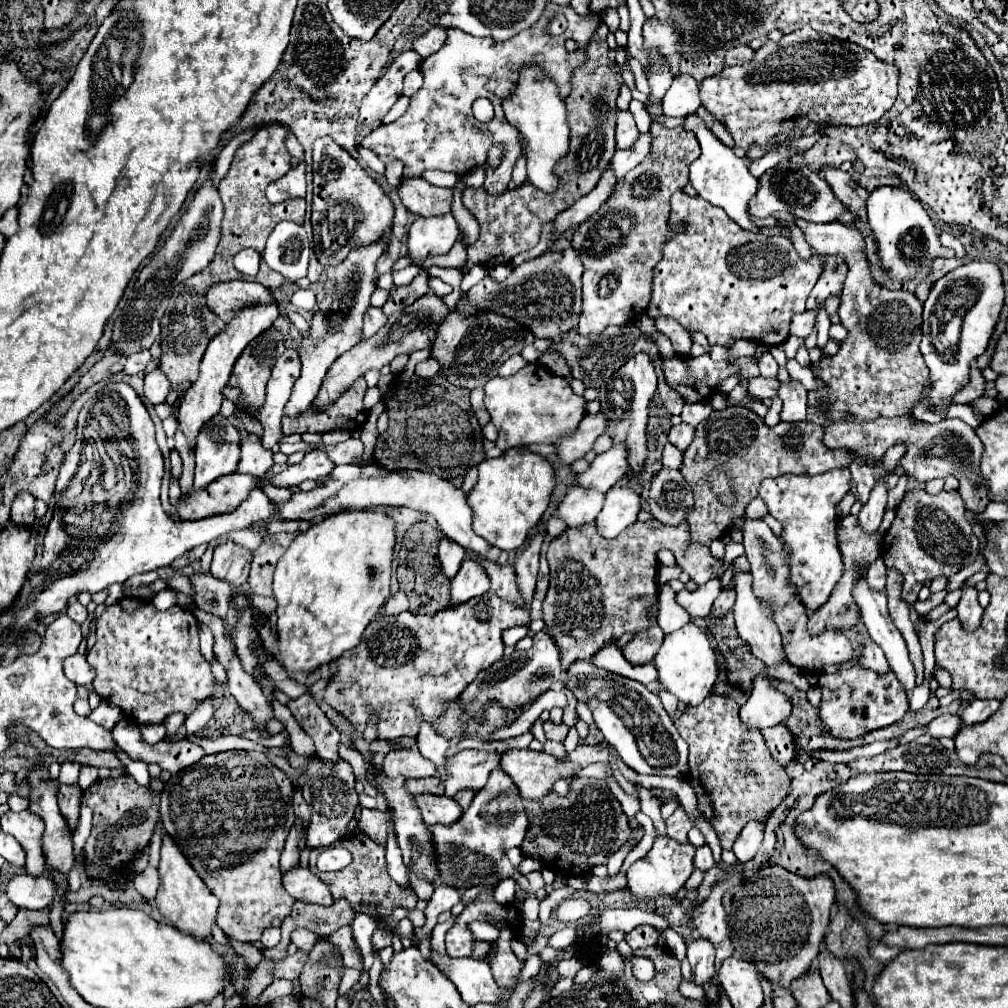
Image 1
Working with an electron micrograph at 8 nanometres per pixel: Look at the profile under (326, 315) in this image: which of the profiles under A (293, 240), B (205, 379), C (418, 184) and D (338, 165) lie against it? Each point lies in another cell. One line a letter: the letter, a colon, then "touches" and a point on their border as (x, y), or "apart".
A: apart
B: apart
C: apart
D: touches (360, 245)

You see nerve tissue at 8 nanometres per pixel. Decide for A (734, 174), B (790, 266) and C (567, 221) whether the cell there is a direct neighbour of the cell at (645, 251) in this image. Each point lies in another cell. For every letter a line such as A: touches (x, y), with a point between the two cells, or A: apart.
A: touches (699, 147)
B: touches (663, 246)
C: touches (600, 206)

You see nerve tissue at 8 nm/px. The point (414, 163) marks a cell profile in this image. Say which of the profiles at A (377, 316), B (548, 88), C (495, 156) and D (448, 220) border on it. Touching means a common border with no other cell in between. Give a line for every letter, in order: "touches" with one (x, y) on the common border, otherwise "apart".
A: apart
B: touches (514, 87)
C: touches (502, 157)
D: apart

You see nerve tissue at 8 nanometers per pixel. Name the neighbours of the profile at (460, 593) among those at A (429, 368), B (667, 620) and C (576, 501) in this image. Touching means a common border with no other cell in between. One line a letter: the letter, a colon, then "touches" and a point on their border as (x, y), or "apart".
A: apart
B: apart
C: apart

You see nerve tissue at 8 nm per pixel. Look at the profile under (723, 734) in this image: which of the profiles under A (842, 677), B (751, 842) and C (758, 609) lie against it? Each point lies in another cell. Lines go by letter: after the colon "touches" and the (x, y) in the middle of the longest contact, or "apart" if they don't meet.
A: apart
B: touches (743, 828)
C: apart

